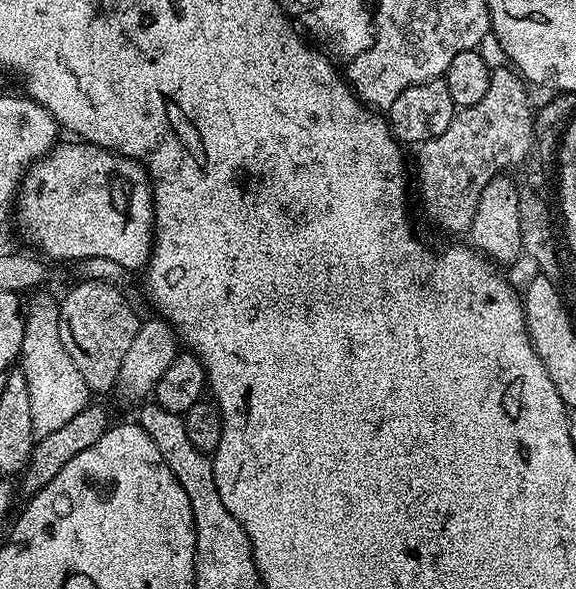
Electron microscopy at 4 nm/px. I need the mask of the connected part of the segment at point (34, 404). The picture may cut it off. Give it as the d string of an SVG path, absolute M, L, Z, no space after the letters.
M37 294L33 299L28 299L25 316L25 335L23 336L23 348L19 359L19 368L27 380L27 392L31 395L31 428L37 438L56 432L58 428L63 428L67 420L79 416L83 408L90 405L91 391L87 383L83 380L79 368L75 368L75 360L71 360L67 348L63 348L63 336L59 336L59 308L60 301L49 294Z

